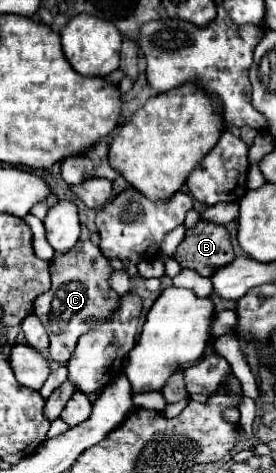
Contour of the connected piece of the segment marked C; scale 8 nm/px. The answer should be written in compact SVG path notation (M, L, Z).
M79 240L67 254L55 254L55 258L51 260L53 286L47 294L41 294L35 300L35 316L43 322L43 326L47 326L51 338L51 360L65 364L75 350L77 338L91 330L91 326L105 322L115 310L115 306L119 304L119 296L109 288L107 280L111 272L113 270L109 266L109 260L95 244L91 244L91 240Z

